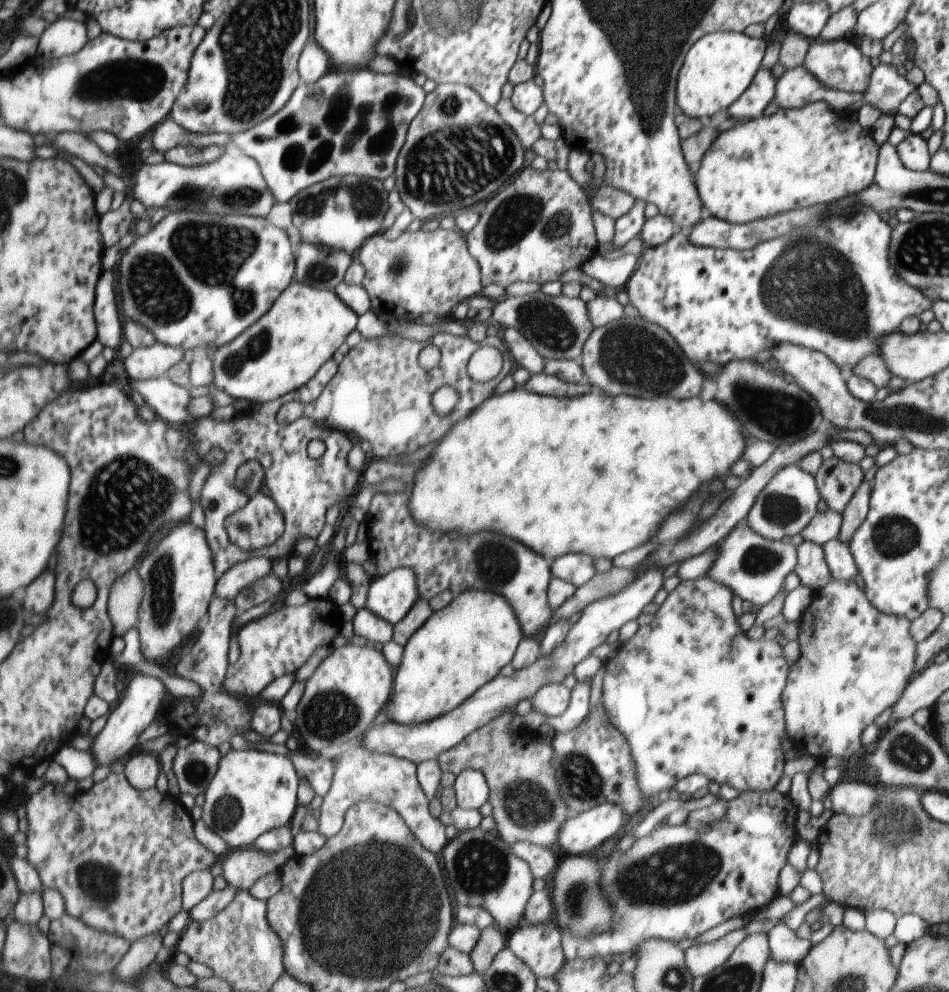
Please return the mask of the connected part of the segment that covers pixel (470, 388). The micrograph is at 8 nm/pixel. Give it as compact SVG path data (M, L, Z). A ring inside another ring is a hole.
M438 332L421 342L390 333L379 338L360 339L349 349L347 358L340 364L340 371L325 387L323 394L311 403L285 404L277 414L277 422L291 424L296 417L310 418L326 428L354 435L357 441L367 440L376 459L411 454L417 448L440 439L453 424L469 416L491 396L495 386L511 370L511 357L507 345L497 335L489 336L484 343L449 332ZM429 345L438 349L440 358L434 367L425 370L419 366L417 354ZM483 345L500 351L502 367L491 380L473 382L467 374L466 364L472 352ZM441 387L451 387L459 396L455 408L447 416L440 416L433 404L433 396Z

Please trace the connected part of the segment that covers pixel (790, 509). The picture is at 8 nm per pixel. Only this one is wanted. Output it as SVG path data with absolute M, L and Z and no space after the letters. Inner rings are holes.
M796 463L777 470L756 494L755 502L744 521L749 528L766 539L779 541L783 536L800 534L821 508L819 492L815 488L814 475L806 473Z

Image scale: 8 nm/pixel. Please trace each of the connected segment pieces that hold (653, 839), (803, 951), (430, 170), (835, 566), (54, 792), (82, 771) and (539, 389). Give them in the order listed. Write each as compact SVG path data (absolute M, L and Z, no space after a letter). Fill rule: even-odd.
M773 789L769 792L739 792L738 796L729 802L725 803L725 812L723 812L723 818L717 820L713 824L703 826L703 828L694 829L688 826L678 825L669 826L661 824L656 826L645 838L639 838L634 840L633 844L627 848L627 850L612 850L605 860L605 872L601 876L602 887L604 888L605 896L612 902L613 908L616 909L616 918L613 920L613 930L603 930L603 932L591 932L591 936L583 938L583 936L573 936L569 934L569 930L563 930L560 932L560 940L563 948L563 954L565 960L575 959L600 959L609 960L611 956L617 956L617 954L625 954L633 948L636 948L637 944L645 942L647 939L663 939L673 942L684 940L685 938L695 938L699 934L703 934L705 930L729 920L735 916L742 916L745 919L749 915L757 912L757 910L765 907L773 898L777 896L777 878L779 870L785 866L785 860L787 860L787 852L793 844L793 822L795 822L795 812L797 808L789 802L789 798L785 798L785 794L781 794L777 790Z
M781 920L767 931L765 936L768 936L768 958L779 964L781 962L799 964L810 949L809 939L797 938L795 932L787 928Z
M436 84L416 118L413 128L407 128L403 148L397 156L395 188L401 202L417 220L455 212L485 200L522 169L523 148L515 138L516 133L468 85ZM471 124L479 124L481 128L469 128Z
M835 538L822 544L821 548L833 579L849 580L857 574L857 567L846 544Z
M110 773L105 779L94 783L89 792L76 792L74 795L67 795L61 790L52 786L44 785L41 790L31 794L26 804L27 820L29 828L27 831L28 861L40 873L43 886L46 889L59 889L66 902L66 912L85 921L87 926L95 926L95 929L105 930L105 932L119 935L134 943L136 940L159 932L165 924L171 922L173 916L177 916L184 909L184 880L195 871L210 869L215 862L220 861L216 854L213 854L197 838L196 823L191 818L190 810L185 808L178 797L167 792L161 793L153 787L148 791L137 790L125 776L125 773Z
M70 743L58 752L55 760L67 769L70 779L77 783L93 776L93 772L99 767L92 751L81 752Z
M545 373L530 374L522 388L527 389L530 393L554 397L577 397L594 390L589 383L571 384Z

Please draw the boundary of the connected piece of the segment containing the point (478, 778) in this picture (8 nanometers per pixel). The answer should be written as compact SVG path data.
M463 769L455 776L453 794L456 806L463 810L476 810L487 800L487 785L481 771Z

